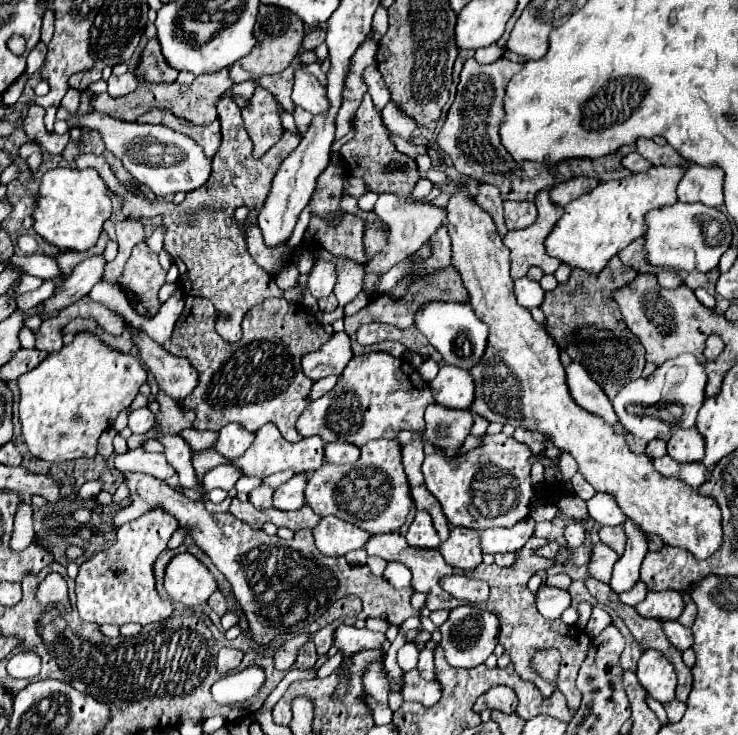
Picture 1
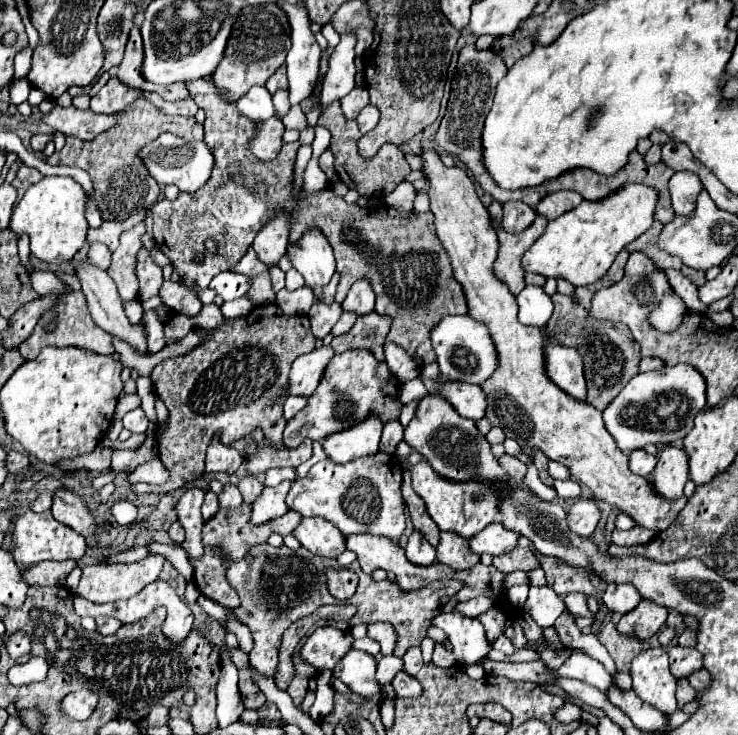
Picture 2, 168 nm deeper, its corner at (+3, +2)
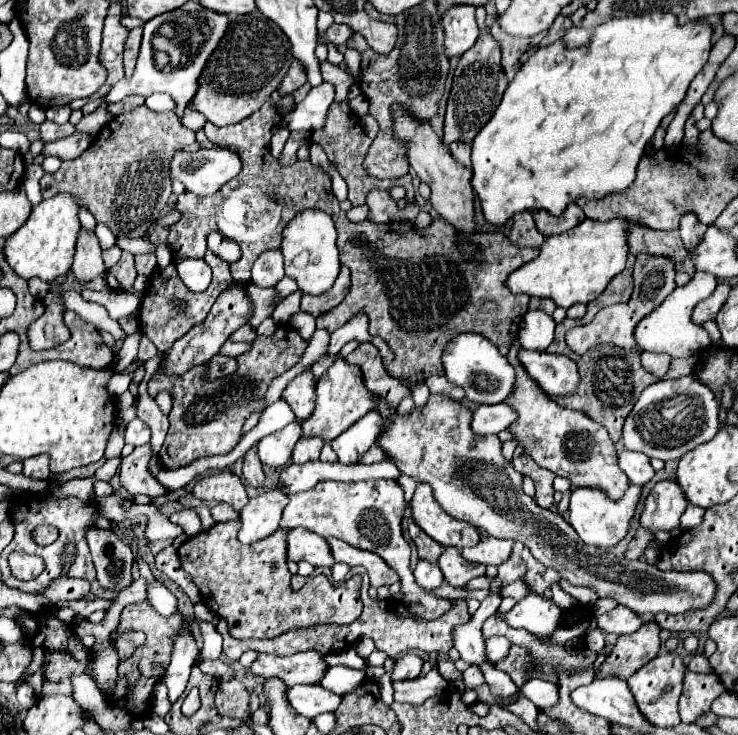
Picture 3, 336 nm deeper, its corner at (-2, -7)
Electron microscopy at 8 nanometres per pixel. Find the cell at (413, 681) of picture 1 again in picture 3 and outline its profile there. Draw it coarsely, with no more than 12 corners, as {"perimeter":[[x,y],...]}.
{"perimeter":[[436,669],[394,683],[398,703],[422,705],[448,683]]}

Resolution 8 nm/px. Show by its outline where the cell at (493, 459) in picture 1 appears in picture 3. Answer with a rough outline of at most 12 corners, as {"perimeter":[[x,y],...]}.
{"perimeter":[[418,483],[412,517],[444,547],[466,549],[480,541],[470,523],[448,517],[432,487]]}

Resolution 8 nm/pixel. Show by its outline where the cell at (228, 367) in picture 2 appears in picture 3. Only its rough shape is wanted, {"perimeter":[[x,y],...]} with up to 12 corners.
{"perimeter":[[280,325],[206,381],[208,363],[148,381],[172,395],[158,453],[178,469],[230,453],[272,379],[308,341]]}

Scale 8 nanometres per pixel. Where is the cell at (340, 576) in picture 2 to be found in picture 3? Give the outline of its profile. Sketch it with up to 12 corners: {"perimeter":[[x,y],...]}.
{"perimeter":[[216,523],[178,551],[236,639],[362,613],[362,577],[290,591],[288,529]]}

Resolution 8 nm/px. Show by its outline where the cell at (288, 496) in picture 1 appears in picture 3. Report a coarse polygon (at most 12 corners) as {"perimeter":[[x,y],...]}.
{"perimeter":[[270,489],[240,511],[240,543],[280,527],[288,495]]}

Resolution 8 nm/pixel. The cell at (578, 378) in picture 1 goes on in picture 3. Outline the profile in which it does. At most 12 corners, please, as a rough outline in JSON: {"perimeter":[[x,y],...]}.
{"perimeter":[[546,351],[518,353],[528,375],[552,397],[576,391],[578,365]]}

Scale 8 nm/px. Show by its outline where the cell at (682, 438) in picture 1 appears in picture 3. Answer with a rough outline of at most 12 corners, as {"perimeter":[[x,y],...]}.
{"perimeter":[[658,481],[644,501],[648,531],[680,525],[688,501],[676,481]]}

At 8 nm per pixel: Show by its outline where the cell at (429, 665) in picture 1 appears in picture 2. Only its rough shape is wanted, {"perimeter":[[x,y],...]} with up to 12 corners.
{"perimeter":[[409,648],[403,656],[403,670],[417,676],[421,670],[421,650]]}

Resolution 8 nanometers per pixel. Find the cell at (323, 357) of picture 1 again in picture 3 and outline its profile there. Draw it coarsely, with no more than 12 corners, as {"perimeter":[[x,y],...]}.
{"perimeter":[[312,371],[292,379],[282,397],[298,419],[308,419],[316,403]]}

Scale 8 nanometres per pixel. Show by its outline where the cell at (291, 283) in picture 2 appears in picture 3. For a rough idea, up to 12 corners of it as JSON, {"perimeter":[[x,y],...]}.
{"perimeter":[[297,290],[279,303],[272,314],[276,324],[287,323],[300,310],[303,293]]}

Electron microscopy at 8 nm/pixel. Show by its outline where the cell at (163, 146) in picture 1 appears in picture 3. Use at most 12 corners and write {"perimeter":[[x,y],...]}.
{"perimeter":[[180,149],[170,179],[214,195],[240,169],[228,149]]}

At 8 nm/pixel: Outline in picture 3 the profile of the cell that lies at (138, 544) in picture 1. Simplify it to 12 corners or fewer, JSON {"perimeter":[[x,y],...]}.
{"perimeter":[[184,621],[172,639],[172,659],[164,675],[174,703],[186,689],[200,655]]}

